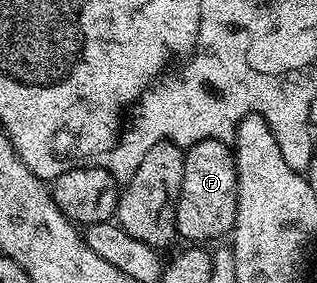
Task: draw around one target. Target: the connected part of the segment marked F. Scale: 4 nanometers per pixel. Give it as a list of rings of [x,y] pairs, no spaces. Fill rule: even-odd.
[[[203,139],[187,148],[182,169],[182,189],[176,206],[176,234],[180,239],[188,239],[192,245],[208,245],[211,239],[220,239],[229,234],[236,220],[236,198],[238,197],[238,177],[236,176],[236,156],[233,148],[223,139]]]

